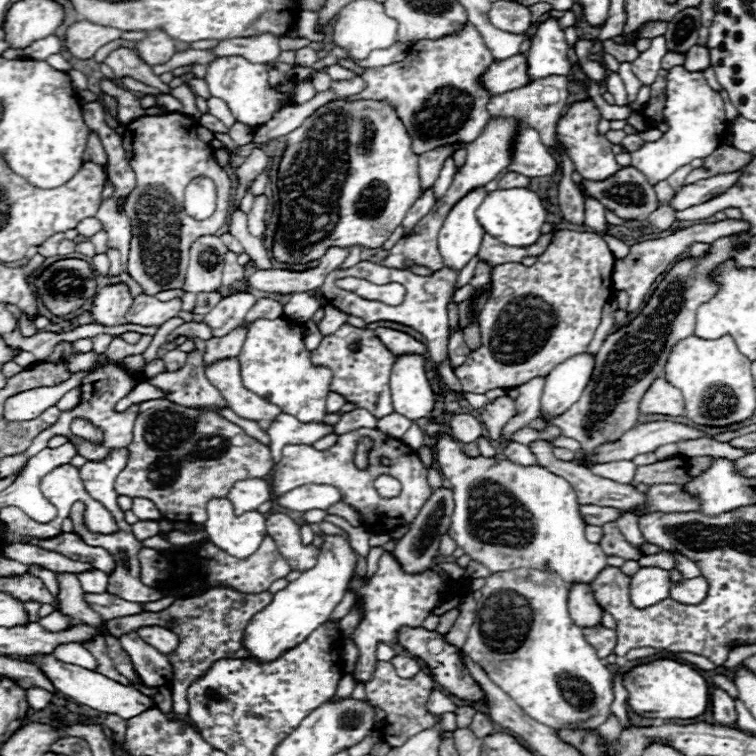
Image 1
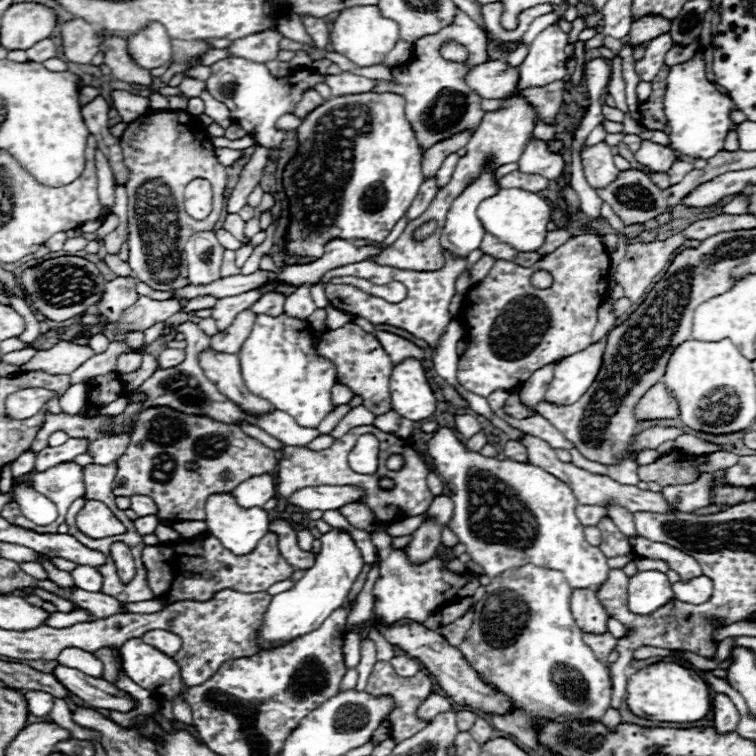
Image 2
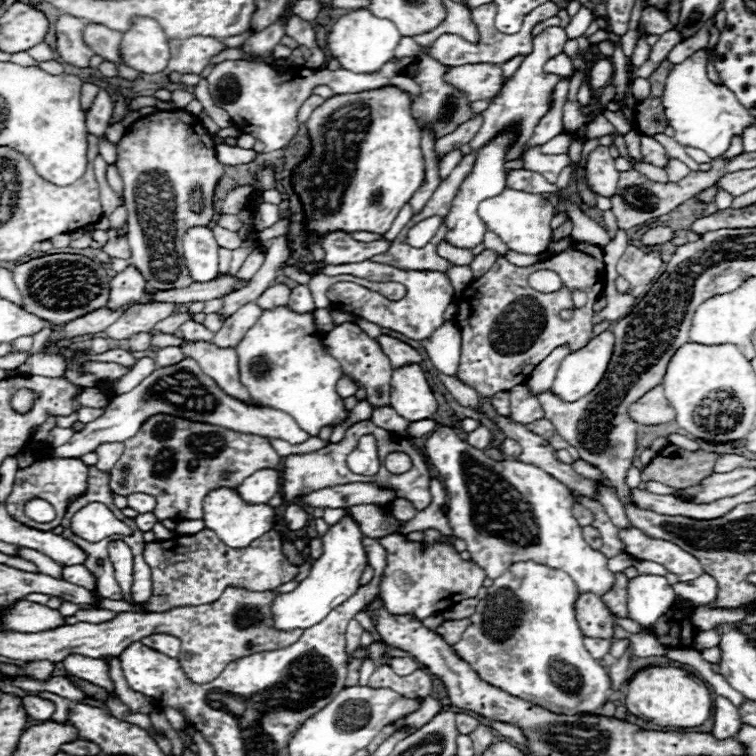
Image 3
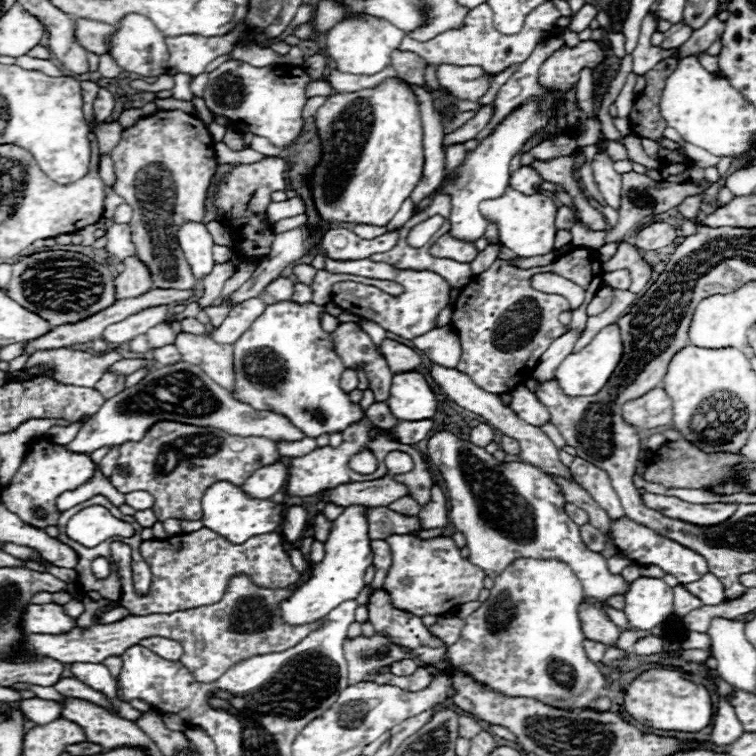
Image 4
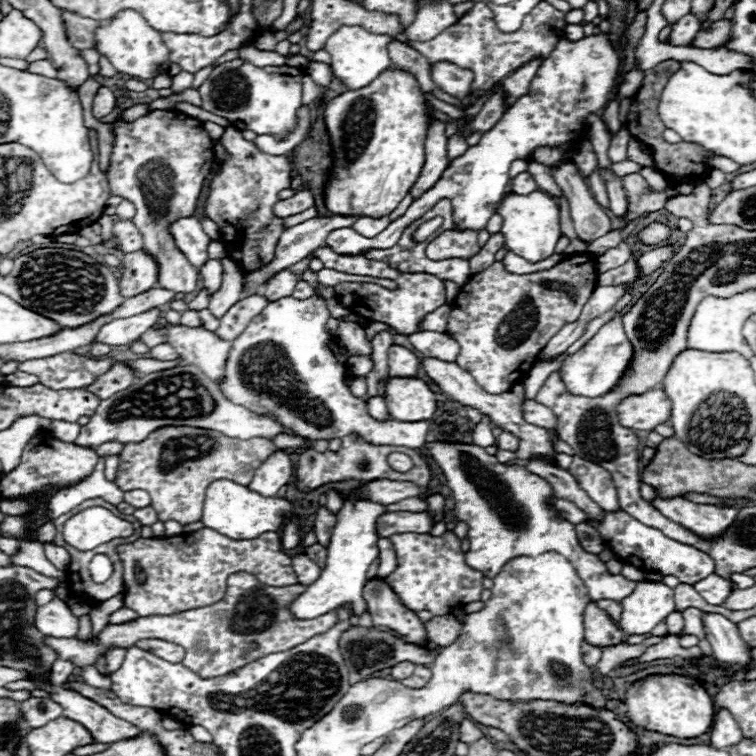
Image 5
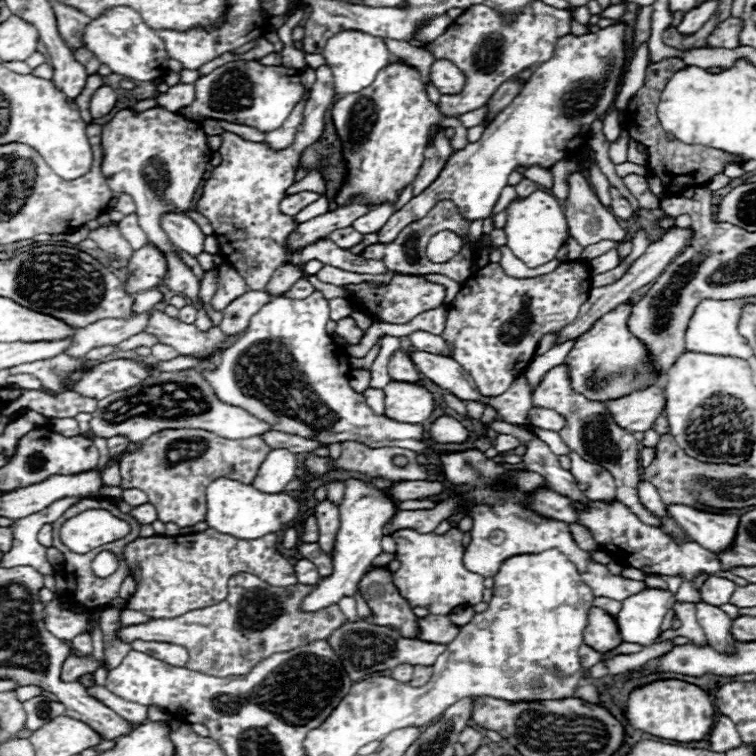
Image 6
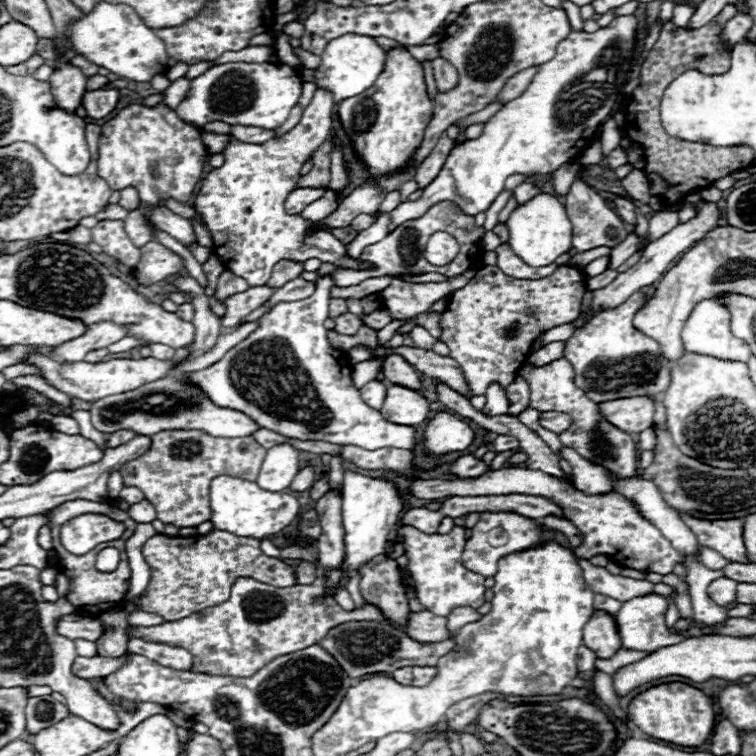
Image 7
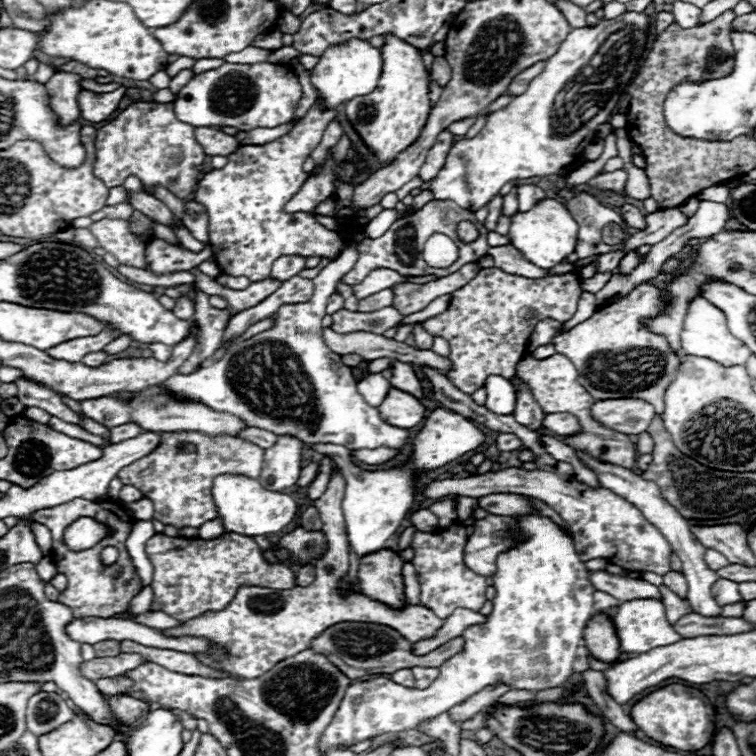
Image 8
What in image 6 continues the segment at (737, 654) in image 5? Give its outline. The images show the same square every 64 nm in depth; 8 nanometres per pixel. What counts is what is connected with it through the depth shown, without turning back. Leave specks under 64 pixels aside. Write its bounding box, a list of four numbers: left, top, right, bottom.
[696,600,734,652]

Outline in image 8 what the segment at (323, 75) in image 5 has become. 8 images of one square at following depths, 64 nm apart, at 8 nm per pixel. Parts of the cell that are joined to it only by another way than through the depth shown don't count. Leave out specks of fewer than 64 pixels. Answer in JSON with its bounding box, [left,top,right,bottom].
[194,102,342,282]

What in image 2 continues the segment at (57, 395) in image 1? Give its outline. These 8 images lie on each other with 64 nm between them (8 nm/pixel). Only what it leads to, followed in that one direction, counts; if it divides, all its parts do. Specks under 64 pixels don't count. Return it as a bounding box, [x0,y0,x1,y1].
[6,344,118,418]

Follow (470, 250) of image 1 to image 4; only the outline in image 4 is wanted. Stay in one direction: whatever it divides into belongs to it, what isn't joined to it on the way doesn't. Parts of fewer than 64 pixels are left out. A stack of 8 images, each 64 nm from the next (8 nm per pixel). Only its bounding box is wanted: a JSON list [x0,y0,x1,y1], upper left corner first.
[440,98,554,240]

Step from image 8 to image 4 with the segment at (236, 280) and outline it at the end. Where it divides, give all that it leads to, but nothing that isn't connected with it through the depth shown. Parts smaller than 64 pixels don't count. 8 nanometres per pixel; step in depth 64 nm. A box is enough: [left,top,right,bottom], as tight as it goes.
[208,298,230,326]

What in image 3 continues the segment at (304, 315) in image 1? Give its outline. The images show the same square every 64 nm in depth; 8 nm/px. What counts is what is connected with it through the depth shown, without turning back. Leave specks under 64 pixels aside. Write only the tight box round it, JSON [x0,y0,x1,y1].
[288,284,314,312]

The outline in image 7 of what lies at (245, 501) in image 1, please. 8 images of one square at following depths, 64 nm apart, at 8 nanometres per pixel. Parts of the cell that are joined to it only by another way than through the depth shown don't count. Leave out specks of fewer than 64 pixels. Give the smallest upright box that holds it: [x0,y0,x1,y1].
[258,444,300,492]

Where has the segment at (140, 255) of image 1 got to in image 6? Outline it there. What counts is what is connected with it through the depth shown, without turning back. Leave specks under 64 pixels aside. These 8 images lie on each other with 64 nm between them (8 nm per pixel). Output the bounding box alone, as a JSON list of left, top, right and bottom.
[102,106,214,332]

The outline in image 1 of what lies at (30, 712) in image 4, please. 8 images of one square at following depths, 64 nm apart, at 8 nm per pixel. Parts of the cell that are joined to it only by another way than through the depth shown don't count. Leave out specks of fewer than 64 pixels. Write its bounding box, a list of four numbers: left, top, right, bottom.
[26,688,52,710]

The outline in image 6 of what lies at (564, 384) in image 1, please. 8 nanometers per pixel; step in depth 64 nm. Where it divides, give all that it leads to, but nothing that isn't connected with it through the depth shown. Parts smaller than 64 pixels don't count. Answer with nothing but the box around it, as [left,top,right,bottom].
[566,300,662,402]

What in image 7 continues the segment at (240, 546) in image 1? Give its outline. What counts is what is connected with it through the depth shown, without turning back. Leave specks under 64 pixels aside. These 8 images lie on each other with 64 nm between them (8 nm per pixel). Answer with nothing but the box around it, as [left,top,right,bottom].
[210,476,300,538]

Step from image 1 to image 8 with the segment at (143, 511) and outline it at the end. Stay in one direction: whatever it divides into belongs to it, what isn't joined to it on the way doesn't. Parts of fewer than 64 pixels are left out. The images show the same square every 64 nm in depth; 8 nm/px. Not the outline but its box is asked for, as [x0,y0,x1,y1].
[118,486,142,504]

